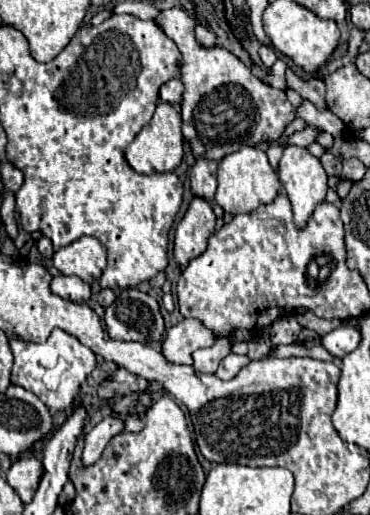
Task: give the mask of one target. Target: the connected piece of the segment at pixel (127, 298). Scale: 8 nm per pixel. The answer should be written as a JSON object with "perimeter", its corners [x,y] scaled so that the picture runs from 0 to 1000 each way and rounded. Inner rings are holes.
{"perimeter":[[[376,561],[322,565],[278,619],[289,650],[316,662],[430,662],[446,639],[430,588]]]}

